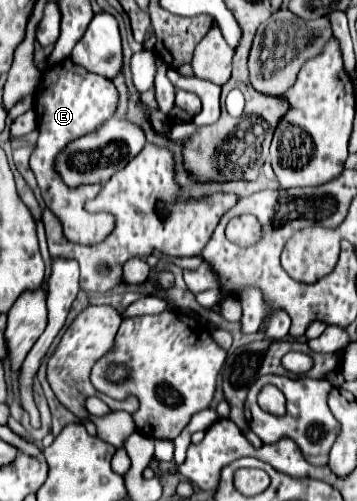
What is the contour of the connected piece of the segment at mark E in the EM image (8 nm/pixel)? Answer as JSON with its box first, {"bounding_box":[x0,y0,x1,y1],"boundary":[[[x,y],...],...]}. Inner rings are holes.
{"bounding_box":[29,57,119,243],"boundary":[[[69,57],[63,59],[61,63],[49,65],[41,73],[41,81],[35,91],[35,113],[37,113],[37,125],[39,125],[39,139],[29,159],[29,165],[31,165],[31,171],[35,173],[45,205],[61,219],[63,233],[73,243],[81,243],[81,233],[73,233],[73,215],[77,211],[85,211],[83,209],[85,201],[99,195],[101,183],[67,187],[55,169],[55,159],[69,143],[77,141],[83,135],[95,133],[117,111],[117,105],[119,105],[119,93],[115,85],[109,79],[101,75],[93,75],[87,69],[75,65]]]}

